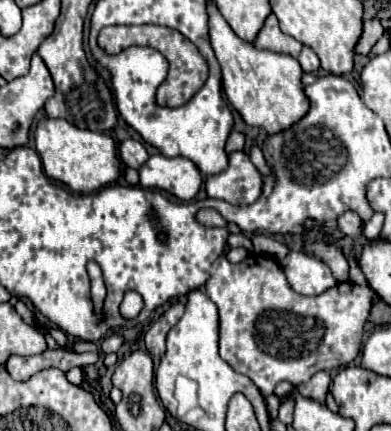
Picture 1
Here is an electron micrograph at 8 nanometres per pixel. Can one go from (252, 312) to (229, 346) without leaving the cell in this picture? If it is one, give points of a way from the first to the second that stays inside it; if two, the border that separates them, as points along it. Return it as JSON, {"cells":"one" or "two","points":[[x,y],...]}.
{"cells":"one","points":[[231,338]]}

